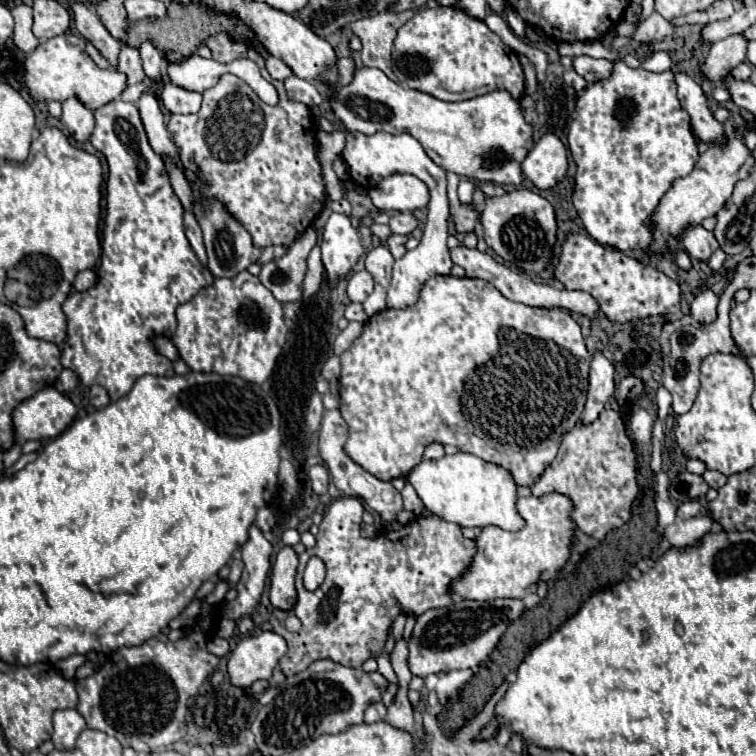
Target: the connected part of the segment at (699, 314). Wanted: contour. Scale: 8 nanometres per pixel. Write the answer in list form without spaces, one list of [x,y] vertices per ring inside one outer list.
[[[711,289],[701,291],[691,303],[691,317],[699,323],[713,323],[717,319],[717,303],[719,297]]]

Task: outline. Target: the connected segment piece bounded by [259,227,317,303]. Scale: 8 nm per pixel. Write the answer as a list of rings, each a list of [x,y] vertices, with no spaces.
[[[309,227],[301,233],[291,249],[261,267],[259,281],[273,293],[273,297],[281,303],[291,303],[301,299],[301,281],[307,271],[307,255],[317,243],[317,231]]]

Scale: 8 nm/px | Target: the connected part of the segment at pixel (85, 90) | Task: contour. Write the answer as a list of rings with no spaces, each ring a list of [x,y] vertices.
[[[73,33],[37,45],[37,49],[23,61],[23,83],[35,101],[63,103],[69,97],[77,97],[91,111],[117,99],[127,85],[125,75],[117,69],[99,69],[85,53],[85,39]]]

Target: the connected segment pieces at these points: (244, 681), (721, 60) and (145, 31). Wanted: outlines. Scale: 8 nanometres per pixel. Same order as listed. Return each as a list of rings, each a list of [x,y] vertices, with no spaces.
[[[273,633],[244,636],[229,657],[229,677],[237,687],[249,687],[257,679],[269,679],[277,661],[287,653],[287,641]]]
[[[729,35],[727,39],[713,43],[707,59],[701,65],[701,75],[713,83],[721,81],[733,67],[745,61],[745,51],[747,41],[741,35]]]
[[[171,3],[171,5],[169,5],[169,13],[173,13],[173,15],[167,15],[167,17],[163,17],[163,19],[141,19],[141,21],[133,23],[131,29],[127,31],[125,43],[127,43],[127,45],[133,45],[135,49],[139,49],[141,43],[147,39],[147,41],[151,41],[159,51],[163,51],[165,55],[175,53],[175,55],[179,57],[179,61],[181,61],[181,59],[193,55],[193,53],[199,49],[199,45],[203,45],[203,41],[205,41],[207,37],[211,37],[213,33],[225,31],[225,33],[229,33],[229,37],[231,37],[233,41],[241,41],[241,43],[251,43],[251,41],[255,39],[255,35],[253,35],[241,21],[237,21],[237,19],[233,19],[233,17],[227,17],[227,15],[219,15],[219,13],[207,11],[207,9],[203,9],[201,5],[197,5],[197,3],[191,3],[189,7],[183,7],[183,5],[179,5],[179,3]]]

